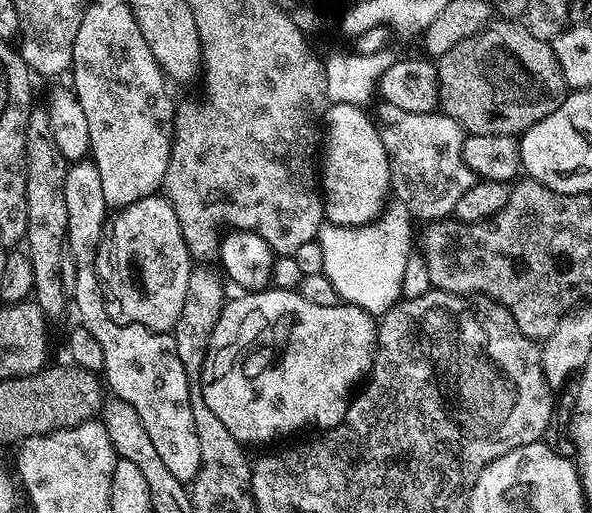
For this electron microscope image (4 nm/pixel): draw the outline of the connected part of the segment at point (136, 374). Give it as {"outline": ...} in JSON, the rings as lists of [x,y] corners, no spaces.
{"outline":[[[93,160],[73,163],[67,169],[64,201],[68,204],[66,245],[69,257],[77,267],[72,306],[73,309],[74,306],[78,309],[77,321],[96,336],[96,341],[104,352],[102,370],[106,374],[105,385],[108,390],[110,385],[109,393],[113,397],[128,400],[128,404],[136,408],[136,416],[140,416],[140,424],[144,424],[152,445],[164,460],[168,472],[172,472],[172,476],[176,476],[176,480],[183,484],[193,483],[200,468],[200,439],[196,437],[196,420],[192,420],[192,379],[184,372],[184,364],[180,364],[174,335],[127,324],[115,317],[108,309],[102,281],[93,267],[98,255],[98,245],[102,242],[104,227],[108,222],[104,188],[100,185],[100,172]]]}

